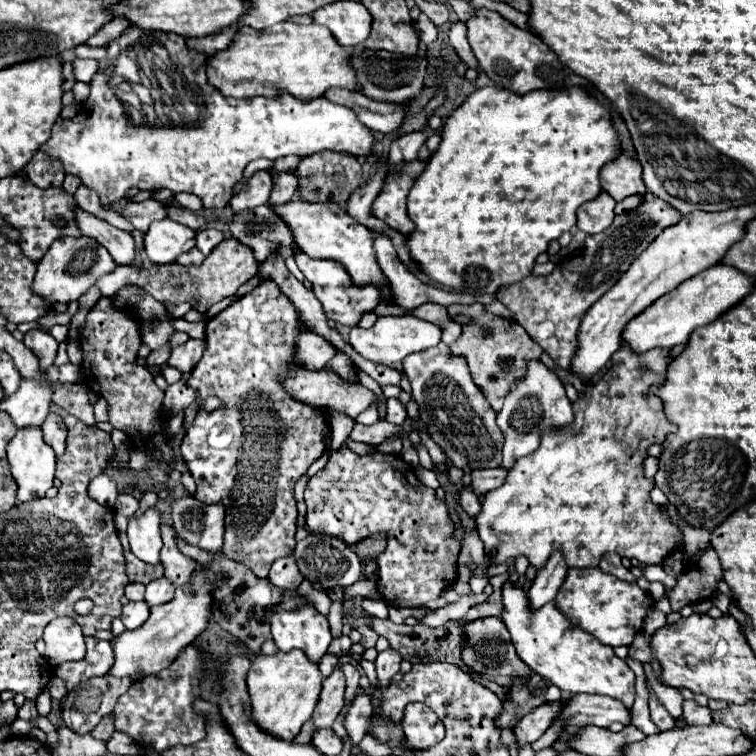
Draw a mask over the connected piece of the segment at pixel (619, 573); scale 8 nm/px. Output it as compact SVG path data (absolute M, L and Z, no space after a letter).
M610 553L610 555L604 555L602 557L602 561L600 561L600 569L602 571L606 571L606 573L614 573L618 579L624 579L624 581L636 581L634 579L634 575L622 565L622 561L620 561L620 557L618 555L614 555L614 553Z

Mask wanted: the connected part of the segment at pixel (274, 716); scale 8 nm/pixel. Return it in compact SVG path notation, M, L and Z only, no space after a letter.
M278 651L272 657L258 655L248 671L248 691L250 691L254 723L258 723L262 731L278 735L278 739L294 741L302 725L310 719L320 689L322 689L322 675L318 671L318 665L310 663L302 651L290 651L290 653Z

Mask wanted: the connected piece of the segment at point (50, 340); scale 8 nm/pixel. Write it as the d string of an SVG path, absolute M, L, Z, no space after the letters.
M30 329L28 333L24 333L24 345L38 357L42 369L48 369L54 365L58 341L48 331Z

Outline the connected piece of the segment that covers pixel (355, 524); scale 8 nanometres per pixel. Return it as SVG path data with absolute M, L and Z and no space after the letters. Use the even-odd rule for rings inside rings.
M342 447L342 453L332 457L328 465L322 469L326 471L338 471L338 479L334 487L338 489L328 489L326 475L314 475L308 481L306 493L304 493L304 503L308 507L306 513L306 529L310 533L326 533L342 539L346 545L356 545L362 539L368 539L370 535L386 535L386 551L383 551L376 560L378 566L378 593L386 595L380 597L388 607L422 607L428 601L438 599L446 589L450 589L456 581L456 557L460 551L460 543L452 537L454 533L454 523L448 517L448 509L444 501L438 501L434 495L434 489L426 487L414 473L410 465L400 455L386 455L380 451L374 451L370 455L358 455L350 451L348 447ZM428 529L428 537L422 539L422 531Z

